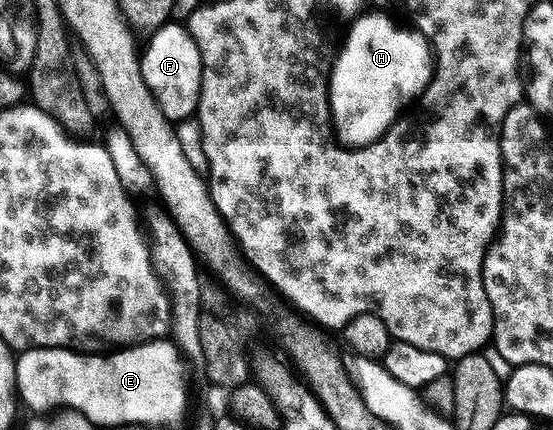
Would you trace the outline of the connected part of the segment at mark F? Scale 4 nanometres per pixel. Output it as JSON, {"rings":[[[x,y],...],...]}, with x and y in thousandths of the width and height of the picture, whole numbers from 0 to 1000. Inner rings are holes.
{"rings":[[[306,53],[284,67],[266,88],[268,107],[259,107],[253,137],[253,163],[286,240],[293,249],[293,267],[313,286],[345,274],[362,237],[362,186],[365,184],[365,147],[362,121],[351,91],[340,79],[331,56]]]}

